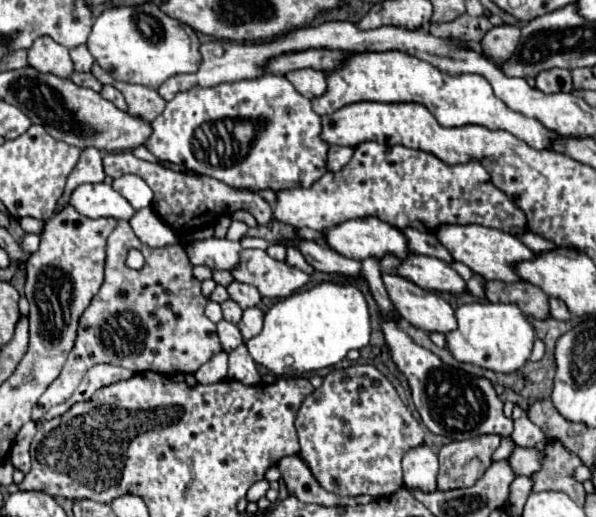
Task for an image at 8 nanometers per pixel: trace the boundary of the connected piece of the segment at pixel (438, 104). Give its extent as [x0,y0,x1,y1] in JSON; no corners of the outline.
[313,51,559,149]

